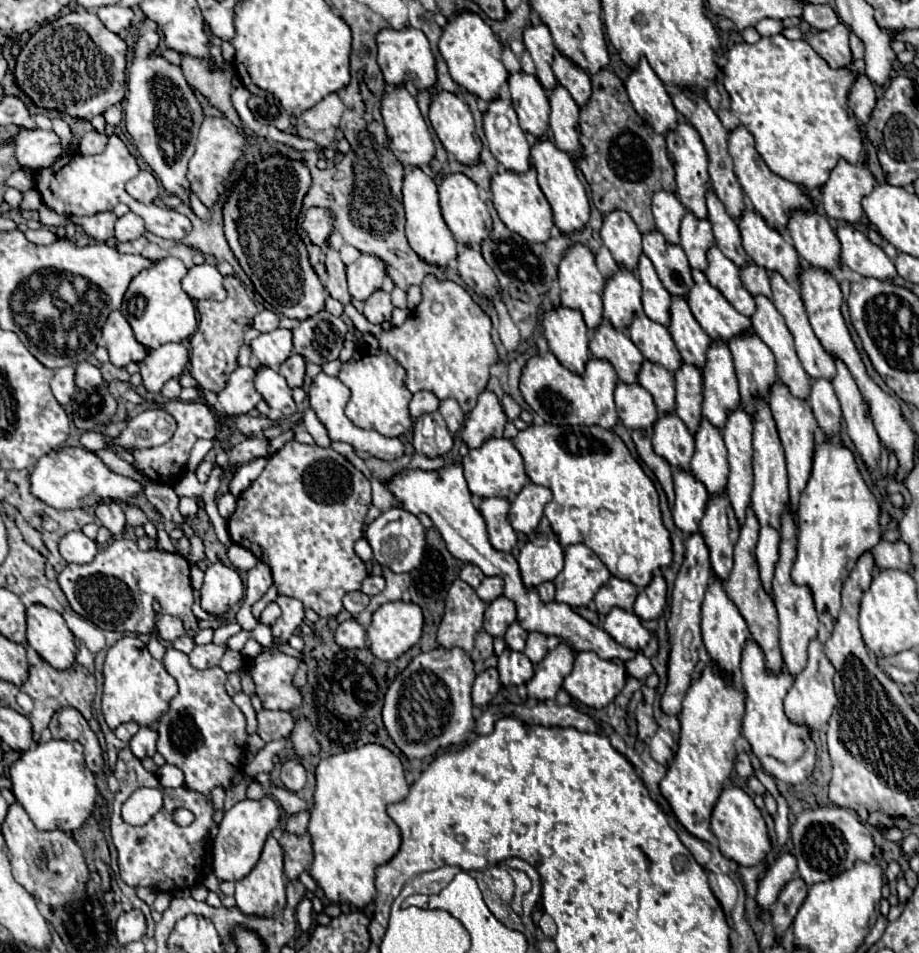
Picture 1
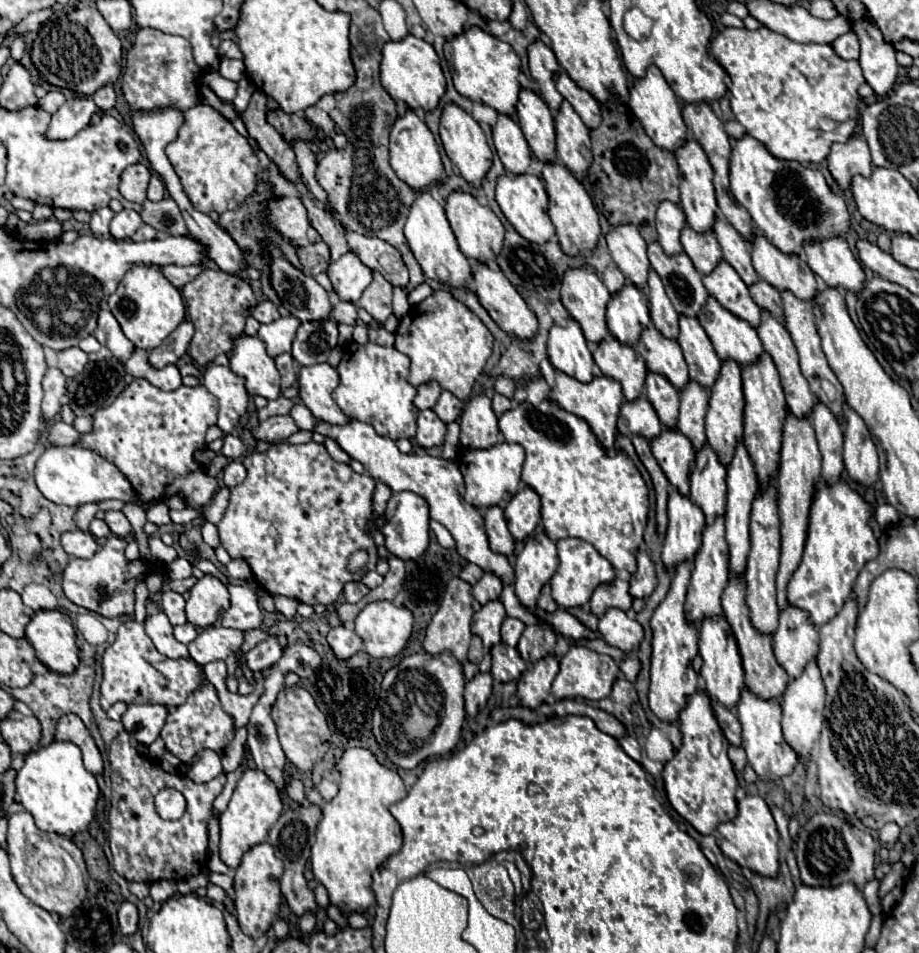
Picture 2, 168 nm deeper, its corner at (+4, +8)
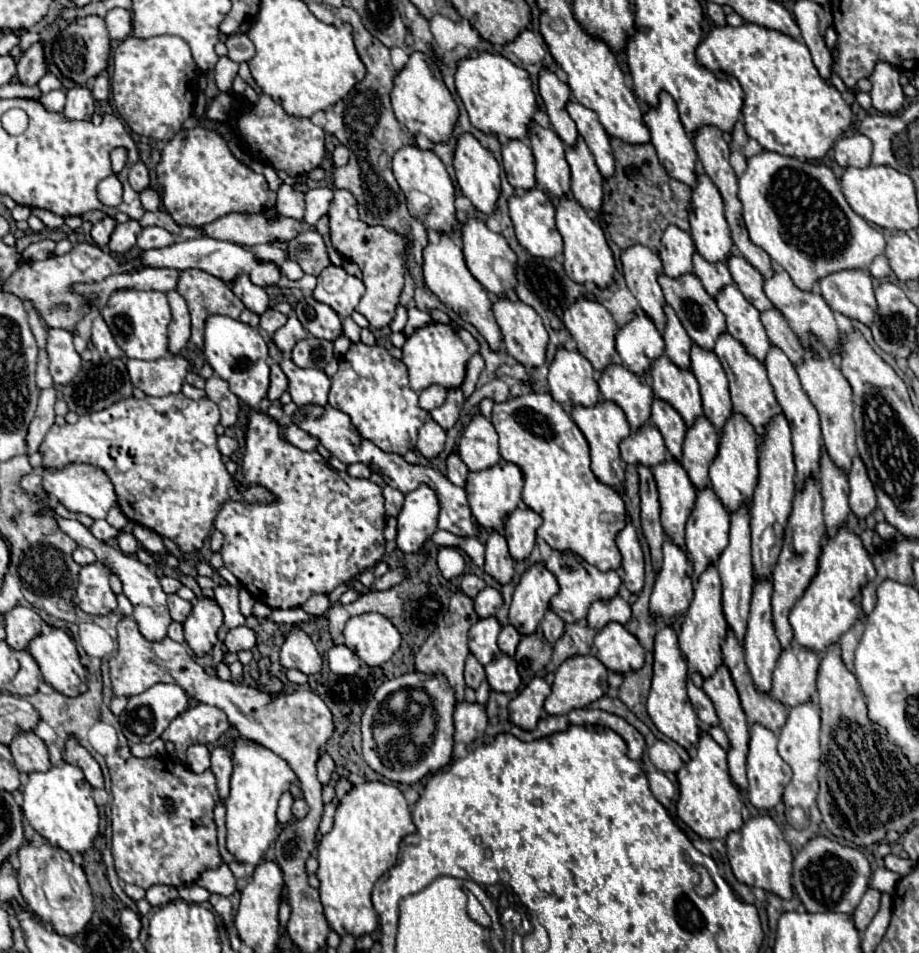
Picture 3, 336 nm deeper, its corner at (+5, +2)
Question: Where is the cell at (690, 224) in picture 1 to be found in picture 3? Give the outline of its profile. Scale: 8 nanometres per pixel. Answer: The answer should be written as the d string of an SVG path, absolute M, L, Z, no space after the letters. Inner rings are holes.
M698 253L694 255L694 275L702 281L704 289L708 291L708 295L712 299L716 299L716 295L720 293L722 287L726 285L734 285L734 279L728 271L728 265L724 263L708 263L706 259L702 259Z

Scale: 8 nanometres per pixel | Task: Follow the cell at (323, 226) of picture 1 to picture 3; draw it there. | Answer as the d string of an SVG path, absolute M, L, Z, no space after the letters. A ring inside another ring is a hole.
M228 213L226 217L206 223L202 231L206 237L212 237L212 239L232 241L238 245L252 247L258 243L270 243L272 239L290 241L292 237L300 235L304 227L298 221L282 215L276 221L268 221L264 213L252 213L252 215Z

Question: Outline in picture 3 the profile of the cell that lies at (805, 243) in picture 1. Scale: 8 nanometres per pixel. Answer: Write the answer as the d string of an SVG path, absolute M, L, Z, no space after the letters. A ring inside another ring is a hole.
M838 271L818 281L818 287L834 311L868 327L872 325L878 305L872 279L866 271Z

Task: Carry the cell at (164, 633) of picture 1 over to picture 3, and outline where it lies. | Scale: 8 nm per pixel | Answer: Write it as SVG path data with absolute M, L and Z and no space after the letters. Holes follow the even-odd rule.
M176 593L168 595L168 607L170 607L170 617L178 623L184 623L186 617L190 615L190 611L192 611L192 603L180 599Z

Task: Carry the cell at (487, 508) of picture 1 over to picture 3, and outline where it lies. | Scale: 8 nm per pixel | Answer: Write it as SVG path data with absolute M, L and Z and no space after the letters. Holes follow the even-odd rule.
M490 531L490 539L486 543L484 571L500 585L510 583L512 575L514 575L514 559L508 553L506 539L496 531Z

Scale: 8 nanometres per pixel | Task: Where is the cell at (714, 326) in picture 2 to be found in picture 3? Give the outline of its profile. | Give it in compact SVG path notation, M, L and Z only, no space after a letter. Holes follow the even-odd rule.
M724 333L718 341L716 341L716 347L714 347L714 353L718 355L726 375L728 375L728 381L730 381L730 395L732 395L732 403L734 403L734 411L744 415L746 421L754 427L756 435L758 437L764 437L766 435L766 427L768 423L780 413L780 405L774 397L774 389L766 377L766 367L754 359L742 343L738 343L730 333Z

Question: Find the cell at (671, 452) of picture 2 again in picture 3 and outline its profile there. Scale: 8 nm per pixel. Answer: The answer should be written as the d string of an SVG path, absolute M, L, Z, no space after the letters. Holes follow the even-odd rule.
M668 457L662 465L656 465L652 469L658 495L660 495L660 519L666 537L672 539L678 547L684 545L684 525L688 515L694 509L696 501L696 489L690 483L684 467Z

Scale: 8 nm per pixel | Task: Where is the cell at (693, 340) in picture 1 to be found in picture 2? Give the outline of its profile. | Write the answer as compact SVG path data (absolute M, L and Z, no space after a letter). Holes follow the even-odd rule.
M679 315L677 343L683 349L689 377L703 383L703 387L711 387L711 383L715 383L715 375L719 373L721 359L715 355L715 349L711 347L711 341L697 317Z

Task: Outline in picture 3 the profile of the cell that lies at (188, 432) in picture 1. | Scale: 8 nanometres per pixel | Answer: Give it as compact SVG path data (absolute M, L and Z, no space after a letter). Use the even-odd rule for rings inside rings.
M182 393L166 397L126 397L116 401L108 409L82 415L78 423L70 425L52 425L46 433L40 453L42 467L46 469L64 469L72 463L88 463L102 469L116 491L118 505L122 513L136 521L138 525L156 531L160 537L172 539L184 553L194 553L202 547L204 539L212 531L212 521L228 501L242 503L272 503L276 497L262 485L236 485L234 477L226 471L222 455L216 447L216 425L218 425L218 407L210 399L192 401Z

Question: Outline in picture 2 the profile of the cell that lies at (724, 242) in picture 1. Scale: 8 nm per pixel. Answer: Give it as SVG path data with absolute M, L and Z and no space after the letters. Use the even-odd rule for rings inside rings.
M717 215L715 223L713 223L713 233L717 235L717 241L721 245L723 251L723 259L731 263L731 267L739 273L739 277L751 285L755 283L759 277L751 265L751 255L749 255L749 245L743 239L743 235L731 225L727 223L721 215Z

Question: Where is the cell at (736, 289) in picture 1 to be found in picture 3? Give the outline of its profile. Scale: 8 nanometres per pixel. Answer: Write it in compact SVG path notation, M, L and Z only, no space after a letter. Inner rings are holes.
M734 285L722 289L722 293L716 297L716 303L726 315L728 333L740 341L752 357L764 361L770 349L770 341L760 321L758 309L754 309L754 305L750 305Z

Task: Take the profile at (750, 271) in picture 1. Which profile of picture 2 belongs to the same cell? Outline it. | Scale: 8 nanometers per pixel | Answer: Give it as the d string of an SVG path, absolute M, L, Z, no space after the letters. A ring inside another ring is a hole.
M759 279L753 285L749 285L749 293L751 293L753 301L759 307L769 309L783 323L783 303L781 303L781 295L779 295L779 291L773 285L769 285L765 279Z

